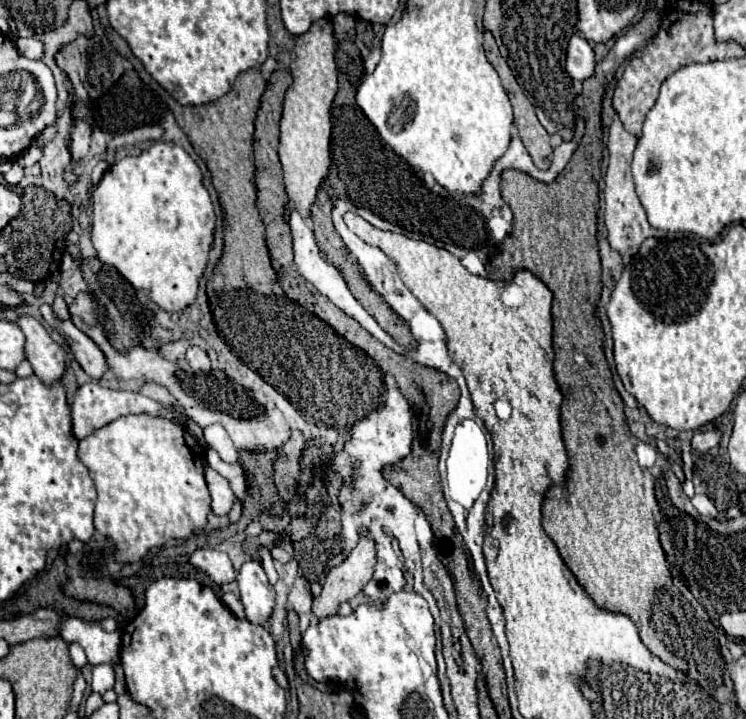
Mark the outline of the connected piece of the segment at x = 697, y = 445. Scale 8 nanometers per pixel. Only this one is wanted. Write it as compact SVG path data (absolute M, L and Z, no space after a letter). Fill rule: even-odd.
M709 429L709 431L695 431L693 439L691 439L691 445L695 451L709 451L713 447L719 447L721 443L721 437L723 437L723 431L721 429Z

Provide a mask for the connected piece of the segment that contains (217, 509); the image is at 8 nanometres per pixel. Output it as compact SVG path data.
M211 467L205 469L205 479L207 487L211 491L211 509L215 515L225 515L225 507L233 507L237 503L237 495L233 493L229 481L215 473Z

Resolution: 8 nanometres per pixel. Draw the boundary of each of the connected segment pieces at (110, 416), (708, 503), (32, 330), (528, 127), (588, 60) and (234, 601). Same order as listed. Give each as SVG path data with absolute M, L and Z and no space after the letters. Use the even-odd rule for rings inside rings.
M85 383L77 389L75 401L73 401L73 435L77 439L83 439L91 435L93 431L105 427L107 423L129 415L129 413L149 413L149 415L163 415L163 417L173 417L169 409L165 409L161 403L141 395L141 393L129 393L129 391L111 391L101 387L99 383Z
M697 493L691 501L693 501L693 507L695 507L701 515L707 515L707 517L717 517L717 509L715 509L713 501L711 501L707 495Z
M21 315L17 319L17 325L25 335L25 355L35 375L43 383L61 379L65 371L65 351L61 345L55 343L43 325L31 315Z
M485 31L485 53L487 53L489 63L495 67L497 75L499 75L499 79L503 83L503 89L507 91L507 95L511 99L511 105L513 105L513 111L515 111L515 125L519 129L519 137L521 137L525 149L529 151L535 167L539 167L539 169L551 167L553 149L549 145L549 135L541 127L533 105L523 95L523 91L521 91L519 83L515 81L507 61L499 55L497 43L495 43L495 39L493 39L493 35L489 31Z
M573 35L567 49L567 73L573 81L585 81L595 73L595 51L587 39Z
M225 593L223 597L221 597L221 601L227 605L227 609L237 617L237 619L245 619L245 611L243 611L243 605L241 605L241 601L233 595L233 593Z

